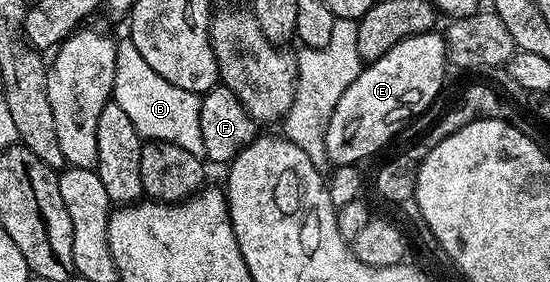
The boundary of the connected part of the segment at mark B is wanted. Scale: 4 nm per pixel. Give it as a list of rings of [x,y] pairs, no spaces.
[[[131,38],[121,39],[116,45],[114,58],[114,102],[122,106],[122,111],[134,122],[134,130],[145,141],[161,140],[174,142],[174,146],[182,146],[182,150],[190,150],[190,154],[204,156],[202,146],[202,118],[200,117],[201,97],[190,90],[182,90],[182,86],[174,86],[162,78],[142,54],[138,54],[138,46],[134,46]]]

